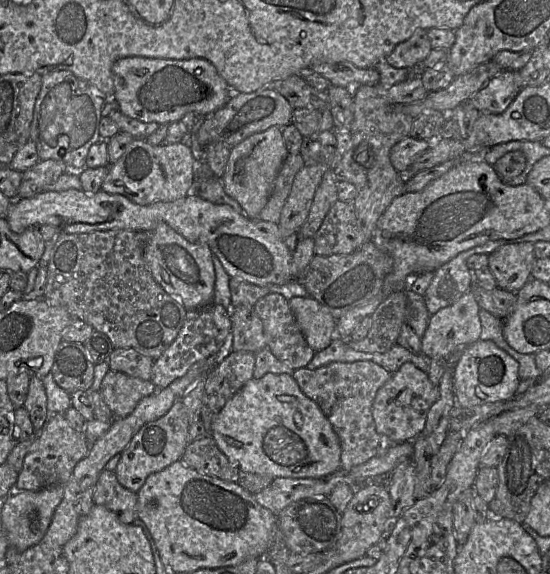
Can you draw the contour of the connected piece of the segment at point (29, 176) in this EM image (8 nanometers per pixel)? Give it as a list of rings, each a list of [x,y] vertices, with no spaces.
[[[44,160],[23,172],[18,198],[32,198],[45,192],[46,187],[68,172],[67,166],[60,160]]]

